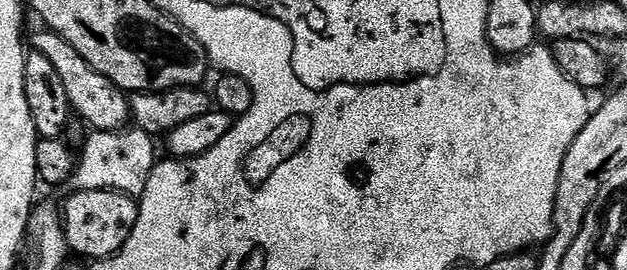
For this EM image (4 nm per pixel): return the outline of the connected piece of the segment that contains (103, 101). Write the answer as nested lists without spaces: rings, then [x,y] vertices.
[[[53,32],[38,34],[34,38],[33,49],[39,54],[48,56],[52,64],[56,64],[56,72],[60,72],[60,80],[64,80],[64,92],[68,92],[70,109],[75,115],[78,114],[90,125],[91,131],[125,131],[131,121],[130,98],[127,91],[122,90],[115,82],[108,80],[72,44],[65,42],[60,35]]]

